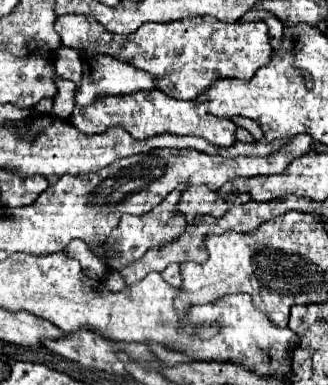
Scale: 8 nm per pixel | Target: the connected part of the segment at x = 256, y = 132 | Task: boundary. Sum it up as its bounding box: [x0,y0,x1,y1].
[236,119,264,141]

